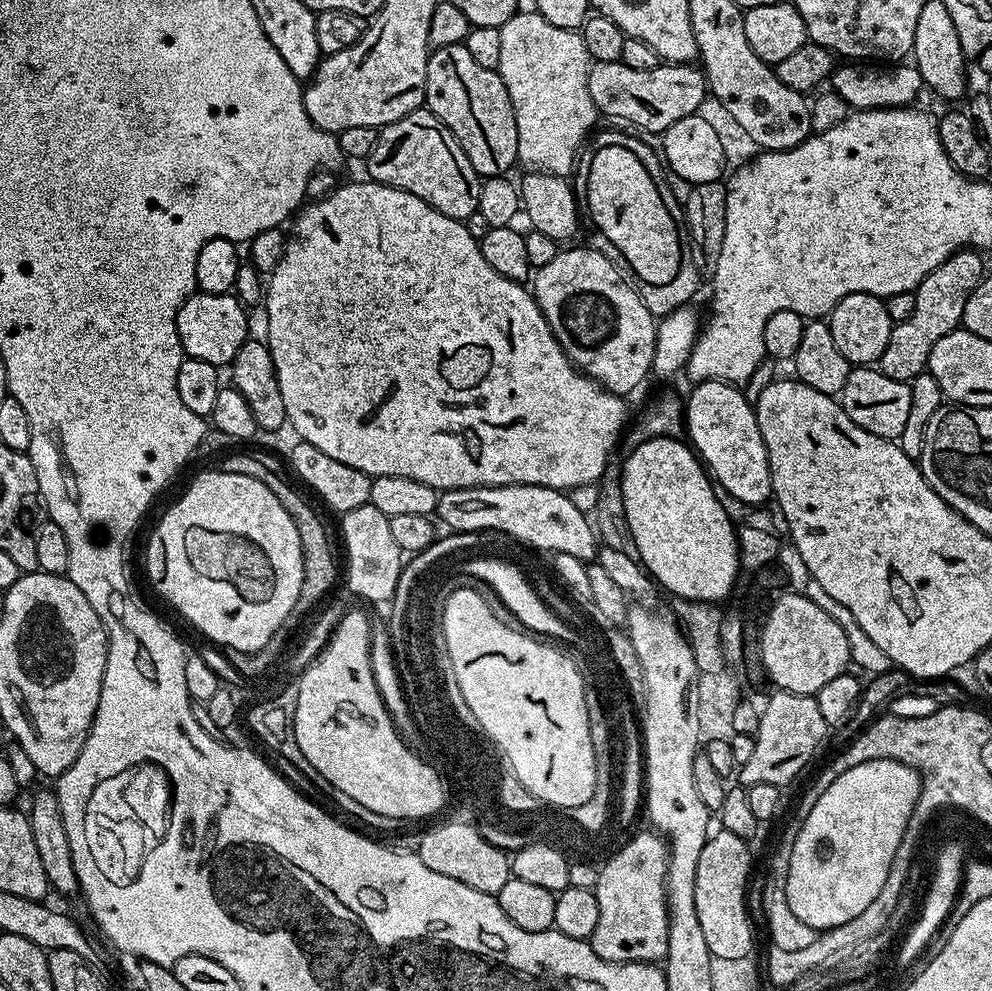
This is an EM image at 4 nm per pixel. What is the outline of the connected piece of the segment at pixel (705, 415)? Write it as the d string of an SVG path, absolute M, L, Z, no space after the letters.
M703 380L701 384L695 385L691 389L693 392L686 396L686 436L690 441L691 447L698 453L701 461L706 465L707 471L714 477L715 483L719 485L723 491L729 492L734 498L738 498L744 504L760 506L765 503L764 499L772 496L772 471L768 465L768 451L764 445L764 439L760 433L760 427L756 421L756 410L751 399L747 400L743 396L741 389L734 384L727 384L721 380Z

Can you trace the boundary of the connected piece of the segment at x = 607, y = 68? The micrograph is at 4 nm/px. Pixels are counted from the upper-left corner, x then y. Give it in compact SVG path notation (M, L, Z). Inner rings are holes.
M595 61L588 69L588 89L590 98L594 98L594 106L601 117L613 116L626 118L637 129L645 128L648 132L663 134L673 124L687 116L697 115L701 111L700 103L706 100L706 81L703 71L695 63L670 64L662 62L654 70L630 70L630 66L620 61Z

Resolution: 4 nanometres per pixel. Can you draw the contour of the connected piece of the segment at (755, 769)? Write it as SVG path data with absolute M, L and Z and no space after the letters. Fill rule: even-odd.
M783 690L773 693L766 706L763 705L761 709L753 756L739 767L736 774L736 778L739 778L737 781L743 787L758 784L785 787L809 762L828 731L815 697L794 695Z

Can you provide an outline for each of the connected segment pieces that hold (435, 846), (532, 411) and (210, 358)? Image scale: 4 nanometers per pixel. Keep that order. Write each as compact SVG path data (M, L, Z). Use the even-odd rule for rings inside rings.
M449 822L430 829L420 840L418 855L422 862L426 862L426 866L430 866L430 870L446 874L446 878L454 878L474 890L498 893L512 876L509 853L498 845L491 844L484 837L483 831L471 823Z
M368 178L363 179L358 181L357 184L343 185L341 183L325 198L313 199L311 202L305 203L295 213L294 219L290 224L292 232L290 228L290 235L284 242L282 262L278 262L276 269L267 277L268 293L264 296L264 312L268 315L266 343L270 354L274 358L278 390L282 390L287 421L294 424L301 441L314 446L318 450L322 450L322 454L330 454L330 458L334 458L346 466L354 466L354 470L362 470L367 476L373 478L377 476L414 478L414 482L426 482L426 486L435 488L440 492L449 492L455 488L489 488L490 486L506 486L507 484L533 484L534 486L546 486L547 488L558 488L561 490L580 488L583 484L595 485L600 477L603 476L605 468L609 467L611 460L608 459L611 458L612 451L613 454L617 451L618 441L625 431L626 421L624 422L624 419L628 416L628 408L624 405L625 397L615 392L609 392L608 389L596 383L589 376L585 376L579 368L573 365L568 355L562 350L560 343L554 338L554 334L538 306L535 295L529 289L527 292L524 289L525 285L521 281L504 278L502 274L498 274L498 270L494 270L494 266L490 266L490 262L486 262L486 258L482 258L480 241L472 237L470 230L466 230L463 222L454 218L446 218L446 214L434 210L429 204L422 202L422 198L418 198L406 190L398 190L385 184L377 184Z
M199 290L193 292L178 310L176 325L185 357L202 358L202 362L210 362L217 366L231 365L240 347L250 339L248 312L232 292L222 294L210 294Z

